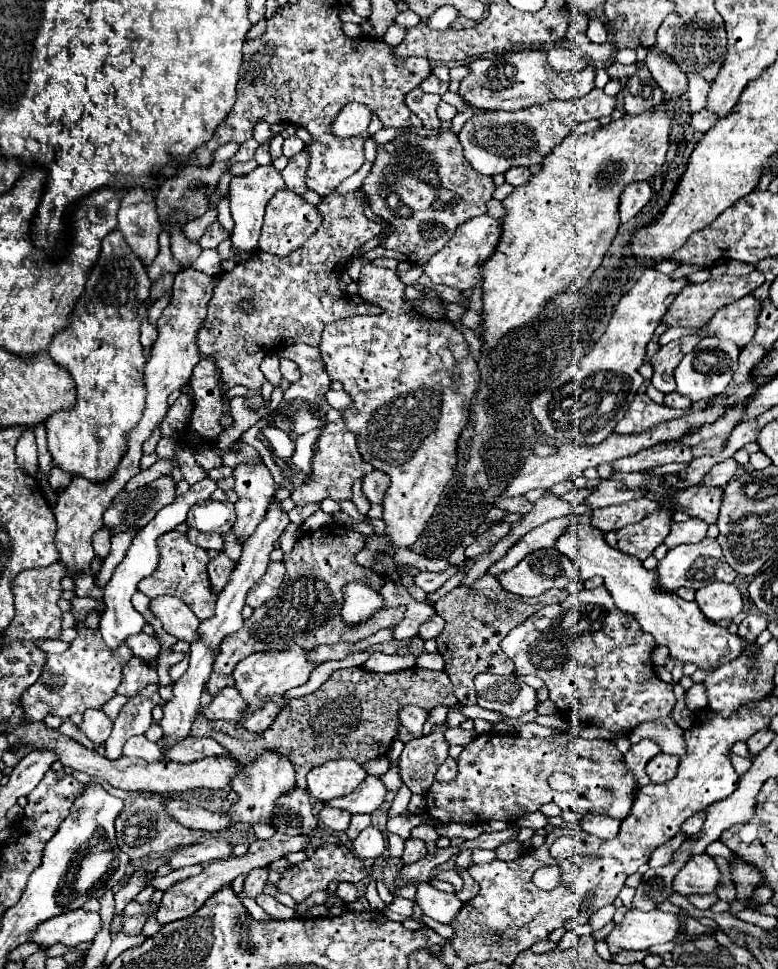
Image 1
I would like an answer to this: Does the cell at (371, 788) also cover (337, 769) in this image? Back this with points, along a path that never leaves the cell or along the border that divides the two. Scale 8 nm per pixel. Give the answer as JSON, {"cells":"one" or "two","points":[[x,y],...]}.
{"cells":"two","points":[[323,803],[333,798],[351,794],[359,784],[365,781],[368,775]]}

